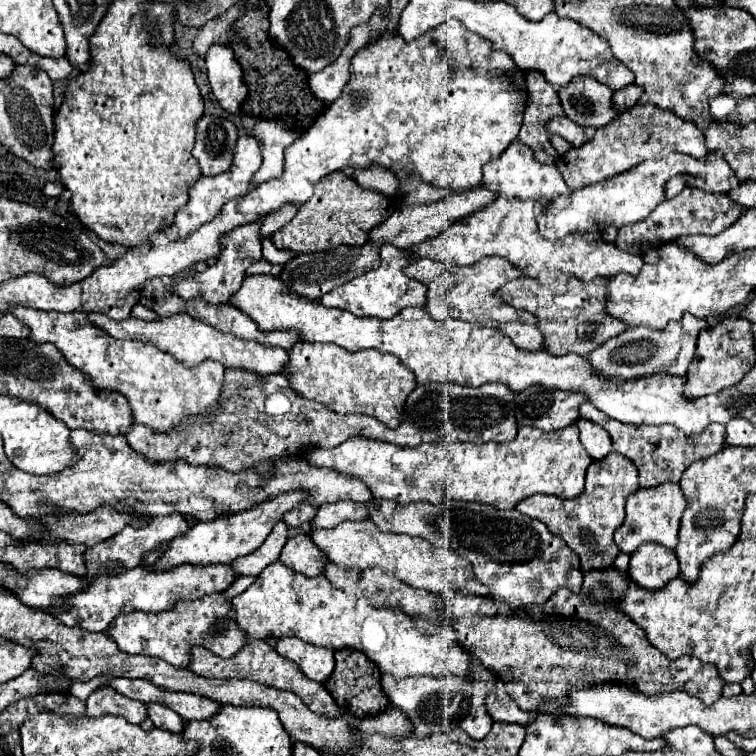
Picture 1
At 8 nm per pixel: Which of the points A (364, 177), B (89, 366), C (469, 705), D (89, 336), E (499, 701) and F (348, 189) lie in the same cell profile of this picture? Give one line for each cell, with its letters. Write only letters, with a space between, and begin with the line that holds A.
A
B D
C
E
F

